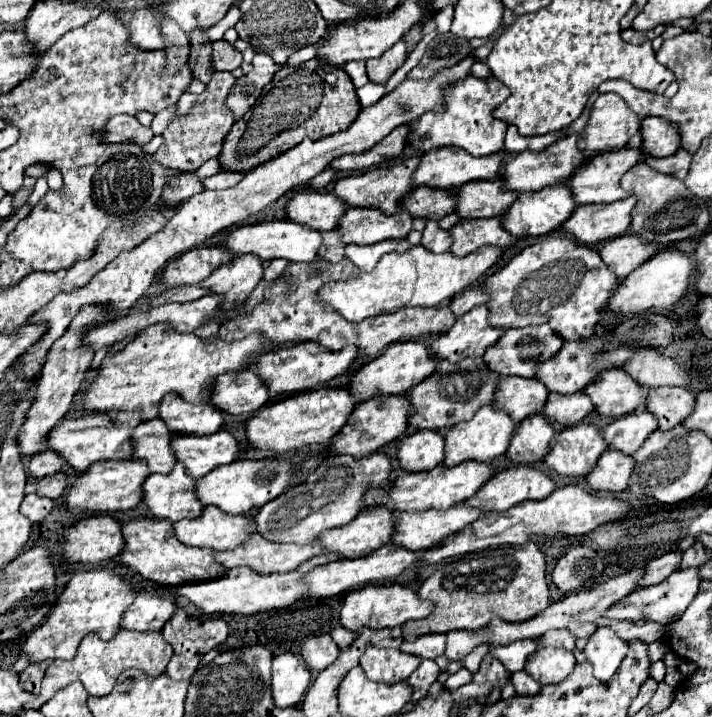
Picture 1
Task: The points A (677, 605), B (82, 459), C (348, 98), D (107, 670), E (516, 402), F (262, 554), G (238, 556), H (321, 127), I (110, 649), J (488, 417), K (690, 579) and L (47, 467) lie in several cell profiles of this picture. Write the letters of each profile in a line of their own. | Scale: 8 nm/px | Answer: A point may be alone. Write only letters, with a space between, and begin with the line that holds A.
A K
B
C H
D I
E
F G
J
L

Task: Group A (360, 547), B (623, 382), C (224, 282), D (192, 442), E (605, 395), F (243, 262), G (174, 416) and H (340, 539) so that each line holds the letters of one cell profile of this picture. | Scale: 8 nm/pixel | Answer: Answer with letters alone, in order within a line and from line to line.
A H
B E
C F
D
G

